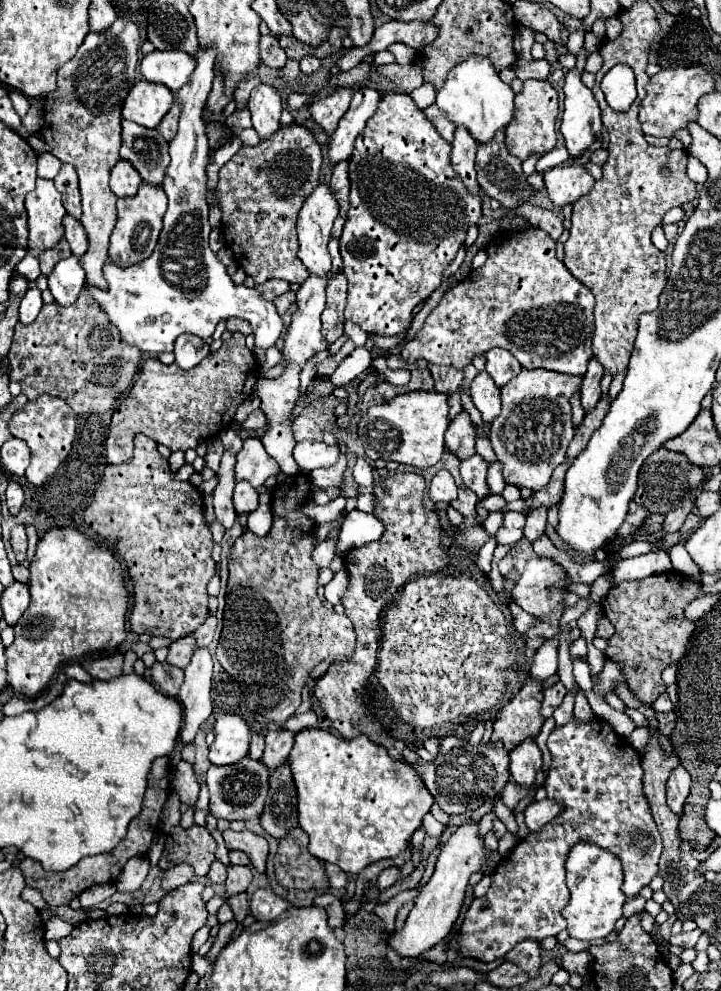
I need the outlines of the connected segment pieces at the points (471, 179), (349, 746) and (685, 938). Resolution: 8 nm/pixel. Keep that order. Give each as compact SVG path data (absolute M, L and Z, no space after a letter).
M456 129L452 141L452 167L472 193L480 193L480 187L476 183L474 157L476 157L476 141L468 137L466 129Z
M302 729L294 737L288 765L294 775L298 793L298 825L308 835L308 849L314 857L338 865L346 873L360 873L374 861L396 857L408 849L408 839L422 825L422 817L430 811L434 797L422 779L404 761L392 759L384 747L372 743L366 735L342 739L322 729Z
M694 929L694 931L690 931L690 933L680 933L680 935L674 935L674 937L670 937L670 943L672 945L680 945L680 947L694 947L696 943L698 943L698 937L702 935L702 931L700 929Z

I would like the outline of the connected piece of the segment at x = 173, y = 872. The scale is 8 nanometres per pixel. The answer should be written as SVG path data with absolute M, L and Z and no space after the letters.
M180 863L180 865L174 865L174 867L164 871L162 889L164 891L172 891L172 889L178 889L180 885L190 883L190 881L194 881L194 871L190 869L190 865Z

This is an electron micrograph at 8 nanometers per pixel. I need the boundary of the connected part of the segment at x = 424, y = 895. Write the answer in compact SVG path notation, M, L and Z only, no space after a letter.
M466 823L466 825L458 827L458 831L454 835L450 835L450 839L442 847L444 849L440 849L440 857L438 857L434 875L420 889L416 905L412 907L404 927L398 931L392 931L388 937L388 945L400 957L420 957L422 953L432 949L436 943L440 943L452 931L454 923L458 921L470 875L482 869L486 855L490 857L488 863L492 869L500 863L500 855L496 851L486 853L484 841L478 837L478 825L474 825L474 823Z

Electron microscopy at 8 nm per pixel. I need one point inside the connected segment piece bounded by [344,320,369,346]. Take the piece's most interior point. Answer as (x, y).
(359, 337)

